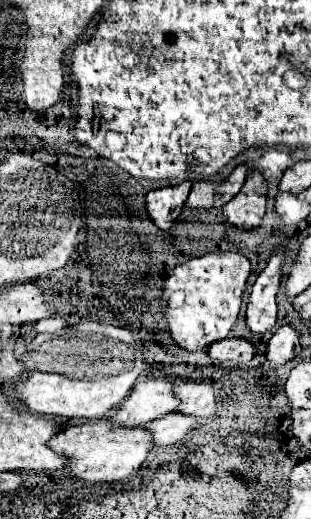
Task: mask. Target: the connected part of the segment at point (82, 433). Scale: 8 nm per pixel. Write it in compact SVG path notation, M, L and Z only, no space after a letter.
M109 421L67 427L63 433L59 433L49 441L51 449L71 459L71 463L67 465L69 475L91 483L123 481L125 477L133 477L143 467L151 451L151 445L153 445L153 439L149 437L149 429L145 427L121 429L119 425L109 425Z

